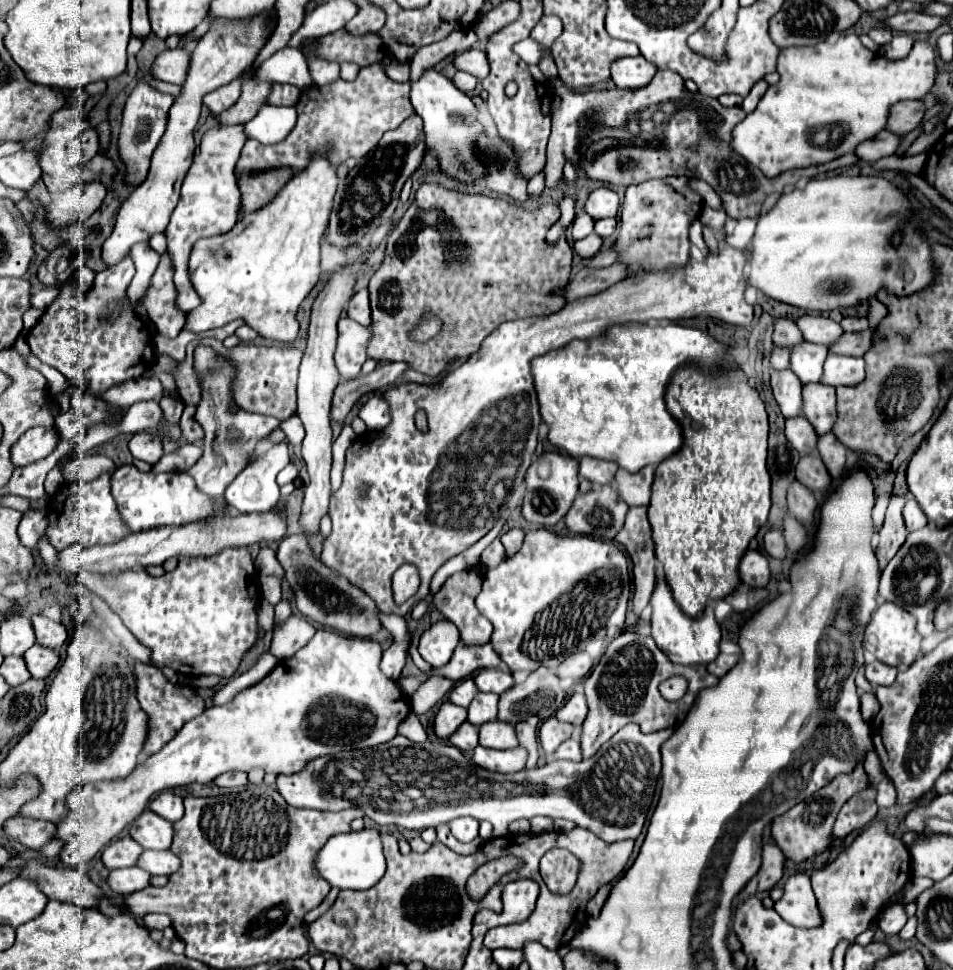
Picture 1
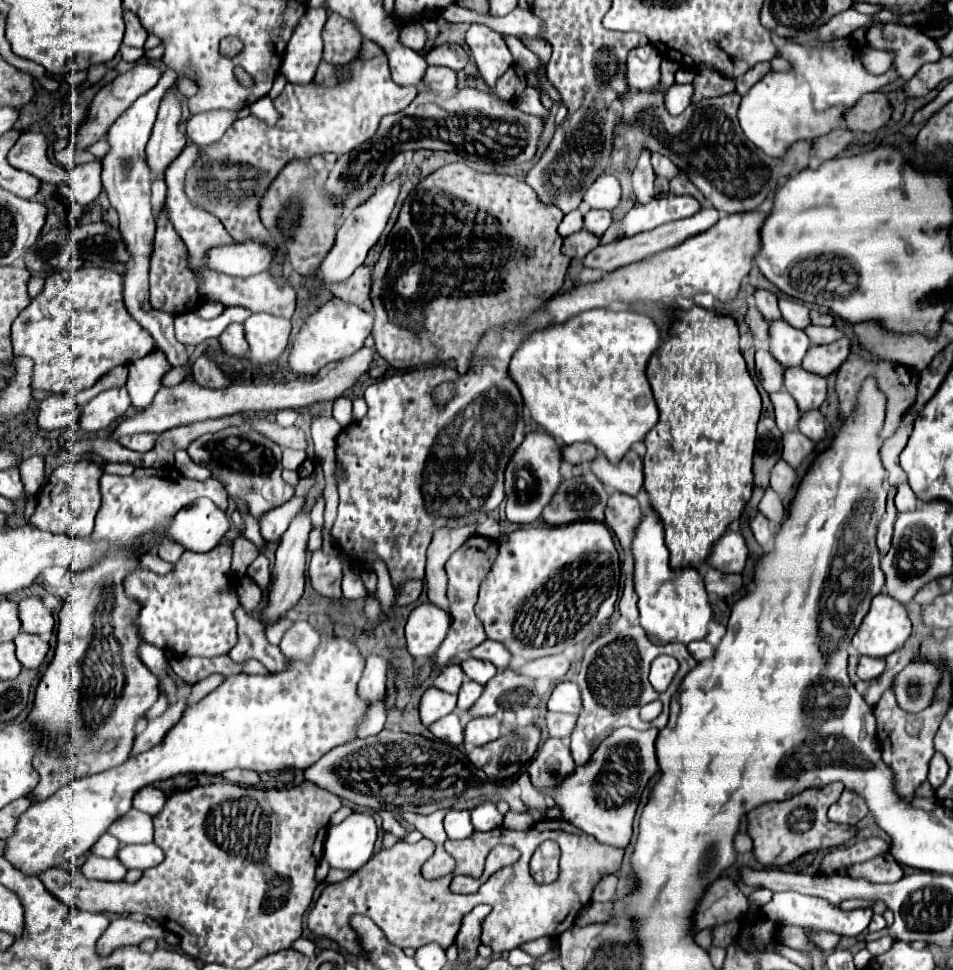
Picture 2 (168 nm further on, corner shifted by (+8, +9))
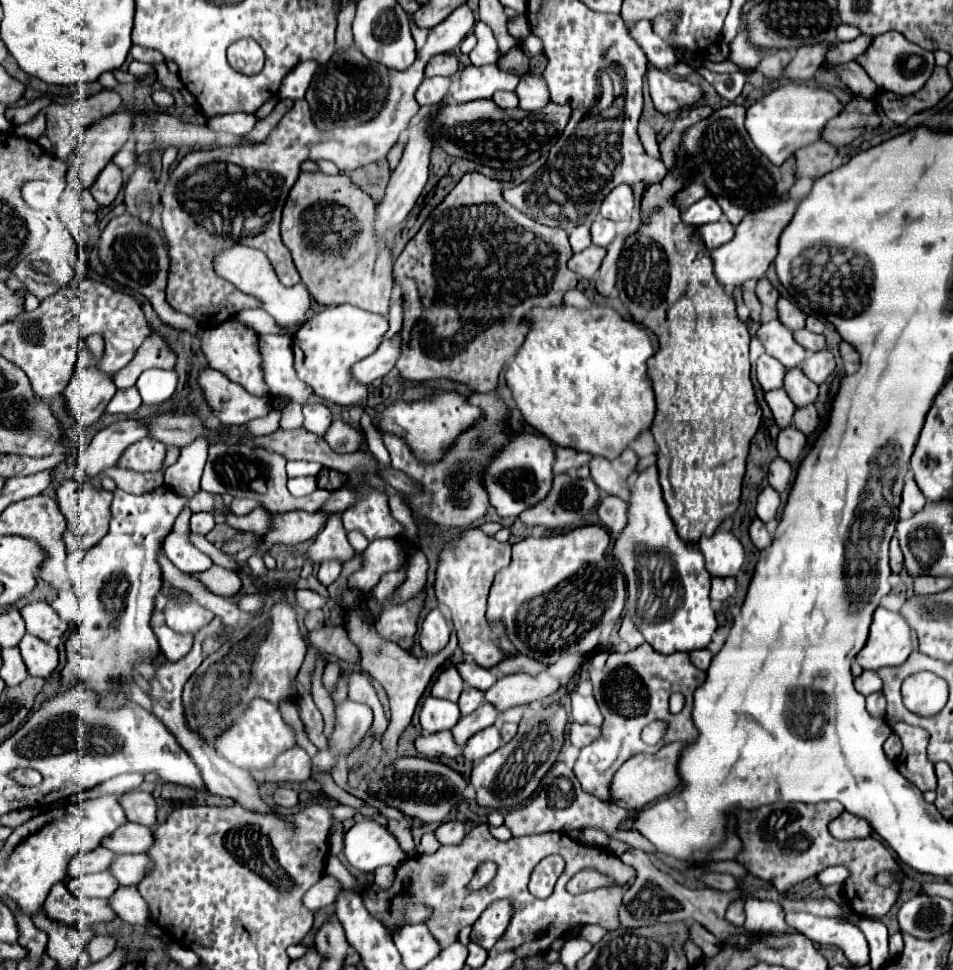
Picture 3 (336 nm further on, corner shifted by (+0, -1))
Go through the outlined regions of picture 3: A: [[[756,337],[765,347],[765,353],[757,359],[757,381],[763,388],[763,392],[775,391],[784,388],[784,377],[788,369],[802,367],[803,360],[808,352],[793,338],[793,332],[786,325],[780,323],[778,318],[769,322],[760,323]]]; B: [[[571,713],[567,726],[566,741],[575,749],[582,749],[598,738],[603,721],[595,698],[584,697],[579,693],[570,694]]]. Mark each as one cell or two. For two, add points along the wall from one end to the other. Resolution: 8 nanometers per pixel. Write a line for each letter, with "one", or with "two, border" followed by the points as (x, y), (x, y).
A: two, border (765, 352), (776, 358), (786, 370)
B: two, border (569, 721), (584, 723), (599, 726)

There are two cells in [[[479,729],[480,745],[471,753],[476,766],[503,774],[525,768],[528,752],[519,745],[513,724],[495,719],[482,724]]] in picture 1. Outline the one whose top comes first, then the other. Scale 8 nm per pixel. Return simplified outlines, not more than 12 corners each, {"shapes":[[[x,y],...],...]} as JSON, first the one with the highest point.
{"shapes":[[[495,719],[480,726],[480,745],[519,746],[513,724]],[[477,745],[476,766],[497,773],[520,772],[528,752],[521,745],[497,750]]]}

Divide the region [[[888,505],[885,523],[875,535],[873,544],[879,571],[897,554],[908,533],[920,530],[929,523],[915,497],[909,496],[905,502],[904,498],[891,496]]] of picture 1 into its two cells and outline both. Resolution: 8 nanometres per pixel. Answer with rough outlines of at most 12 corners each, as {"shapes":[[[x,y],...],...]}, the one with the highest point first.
{"shapes":[[[890,497],[873,547],[879,571],[893,559],[908,531],[904,498]],[[908,497],[902,515],[908,533],[928,526],[915,497]]]}

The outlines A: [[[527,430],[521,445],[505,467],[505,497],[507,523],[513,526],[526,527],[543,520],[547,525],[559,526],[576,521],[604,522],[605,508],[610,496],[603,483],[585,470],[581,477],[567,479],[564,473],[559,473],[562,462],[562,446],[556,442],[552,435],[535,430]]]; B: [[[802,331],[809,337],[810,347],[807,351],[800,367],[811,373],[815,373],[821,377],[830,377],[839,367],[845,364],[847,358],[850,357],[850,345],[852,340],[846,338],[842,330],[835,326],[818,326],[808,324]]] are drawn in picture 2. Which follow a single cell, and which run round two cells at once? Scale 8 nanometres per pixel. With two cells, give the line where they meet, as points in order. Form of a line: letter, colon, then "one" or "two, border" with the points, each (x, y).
A: two, border (563, 475), (550, 500), (542, 509), (540, 513), (541, 519)
B: two, border (844, 336), (825, 344), (810, 344)

